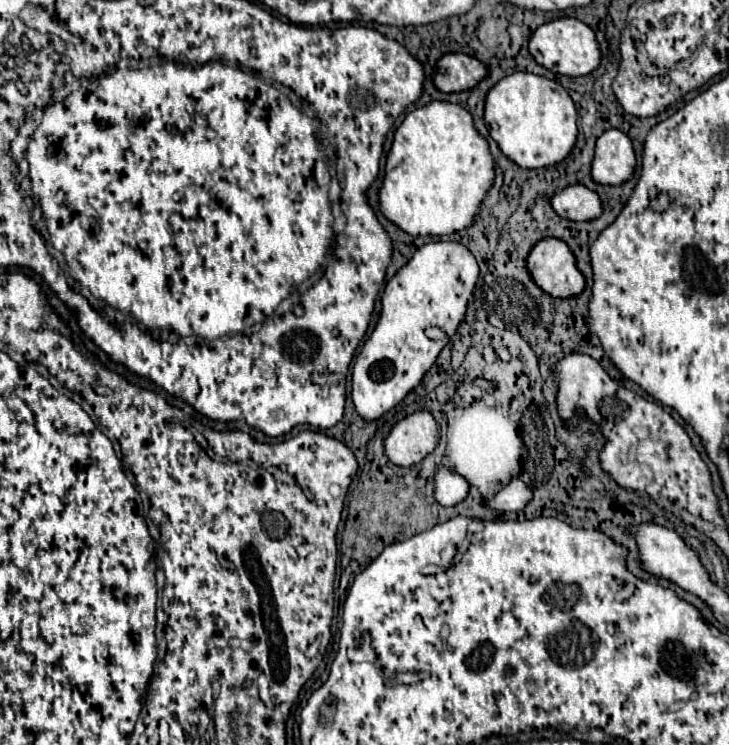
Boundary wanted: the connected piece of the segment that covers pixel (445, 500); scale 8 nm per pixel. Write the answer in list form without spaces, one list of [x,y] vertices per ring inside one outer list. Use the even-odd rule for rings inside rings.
[[[439,467],[435,471],[435,489],[434,498],[437,503],[445,505],[445,507],[453,507],[457,503],[461,503],[469,492],[468,481],[457,475],[453,469],[447,467]]]

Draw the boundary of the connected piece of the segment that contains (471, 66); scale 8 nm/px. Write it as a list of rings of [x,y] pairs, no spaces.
[[[449,53],[443,55],[435,69],[435,87],[445,93],[453,91],[467,91],[473,89],[479,81],[485,79],[485,63],[477,61],[475,57],[463,53]]]

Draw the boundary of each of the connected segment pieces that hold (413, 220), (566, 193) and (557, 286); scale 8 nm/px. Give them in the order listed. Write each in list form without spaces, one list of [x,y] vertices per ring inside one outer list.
[[[433,101],[421,109],[407,113],[395,131],[393,147],[387,155],[385,181],[379,191],[381,211],[399,229],[409,235],[451,235],[475,223],[485,193],[495,181],[495,159],[487,139],[475,129],[473,117],[461,105]]]
[[[571,185],[551,199],[557,215],[569,221],[593,221],[603,213],[603,203],[595,191],[585,185]]]
[[[561,239],[539,241],[527,259],[535,283],[551,297],[577,297],[585,289],[585,277],[577,269],[575,257]]]

